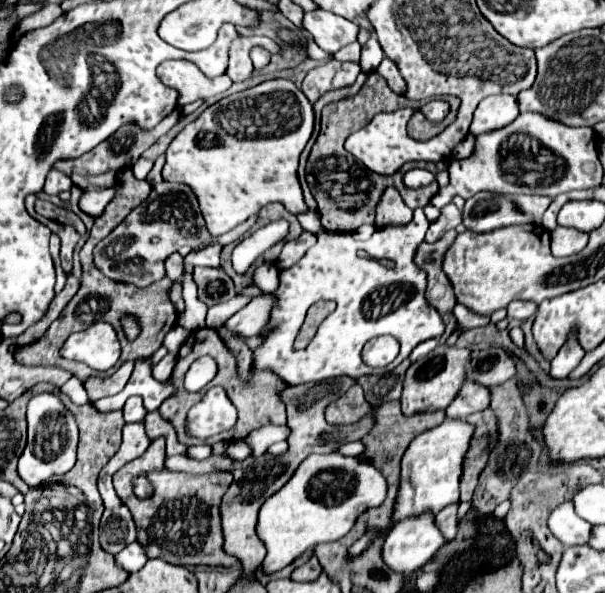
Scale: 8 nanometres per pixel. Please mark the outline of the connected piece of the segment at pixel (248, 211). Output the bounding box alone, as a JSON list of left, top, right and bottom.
[163,79,313,237]

